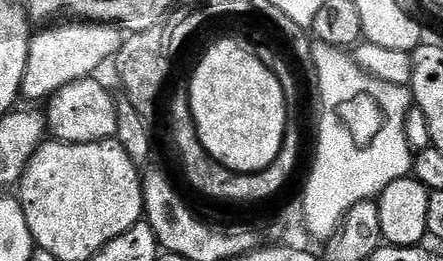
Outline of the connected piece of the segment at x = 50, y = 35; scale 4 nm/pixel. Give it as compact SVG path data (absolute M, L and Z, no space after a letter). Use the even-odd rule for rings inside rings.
M74 21L72 24L53 24L29 39L27 68L23 76L21 94L29 102L48 100L67 84L92 78L95 68L103 60L116 58L121 50L123 34L116 25Z

